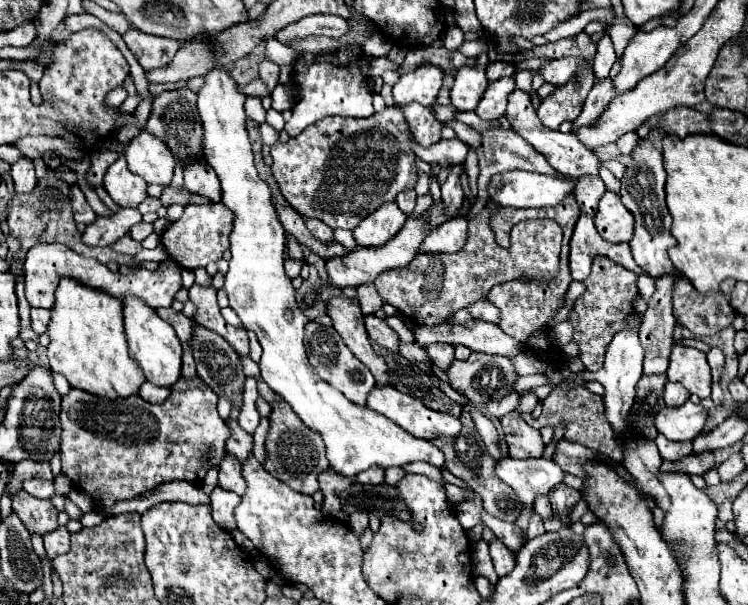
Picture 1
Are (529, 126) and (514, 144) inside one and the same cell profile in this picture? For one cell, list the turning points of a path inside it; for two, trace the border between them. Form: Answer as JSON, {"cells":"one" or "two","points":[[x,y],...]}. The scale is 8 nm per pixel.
{"cells":"two","points":[[511,129],[520,134],[521,138],[524,138],[533,148],[544,154],[550,167],[555,168],[560,175]]}

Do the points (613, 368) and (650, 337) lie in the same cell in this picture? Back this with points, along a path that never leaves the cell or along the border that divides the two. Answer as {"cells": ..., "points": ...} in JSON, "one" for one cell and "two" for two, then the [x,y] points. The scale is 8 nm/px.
{"cells":"two","points":[[643,314],[643,325],[641,326],[641,333],[639,334],[639,336],[641,339],[642,347],[645,349],[645,357],[643,362],[644,375]]}

